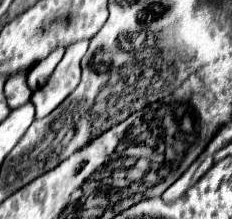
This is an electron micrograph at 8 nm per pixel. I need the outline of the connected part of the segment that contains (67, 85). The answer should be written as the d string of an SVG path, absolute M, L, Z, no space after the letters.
M79 41L79 43L73 43L71 47L67 47L63 59L55 67L55 71L51 73L47 83L31 95L31 101L37 109L37 113L35 113L37 119L49 115L77 87L79 77L81 77L79 63L81 63L87 47L89 47L89 41Z

